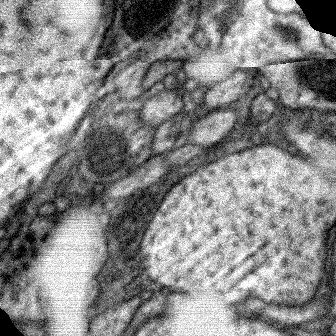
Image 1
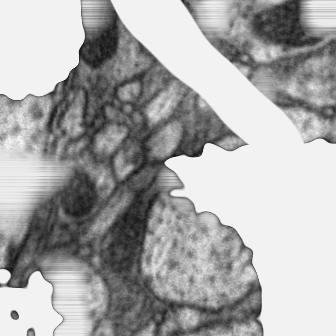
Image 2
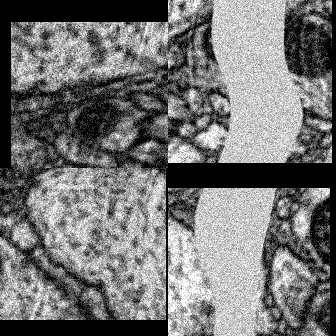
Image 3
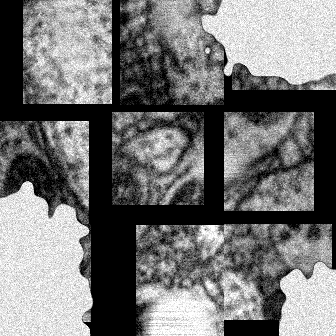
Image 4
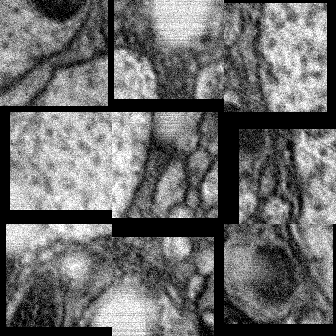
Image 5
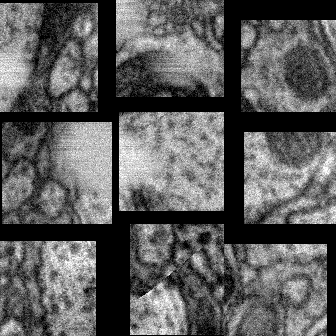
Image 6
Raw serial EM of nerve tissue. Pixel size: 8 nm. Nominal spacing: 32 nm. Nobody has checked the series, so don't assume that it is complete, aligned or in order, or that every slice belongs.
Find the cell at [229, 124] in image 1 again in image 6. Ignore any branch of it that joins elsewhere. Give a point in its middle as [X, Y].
[68, 71]

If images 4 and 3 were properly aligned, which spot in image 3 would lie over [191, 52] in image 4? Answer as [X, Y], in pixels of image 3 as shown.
[34, 65]

